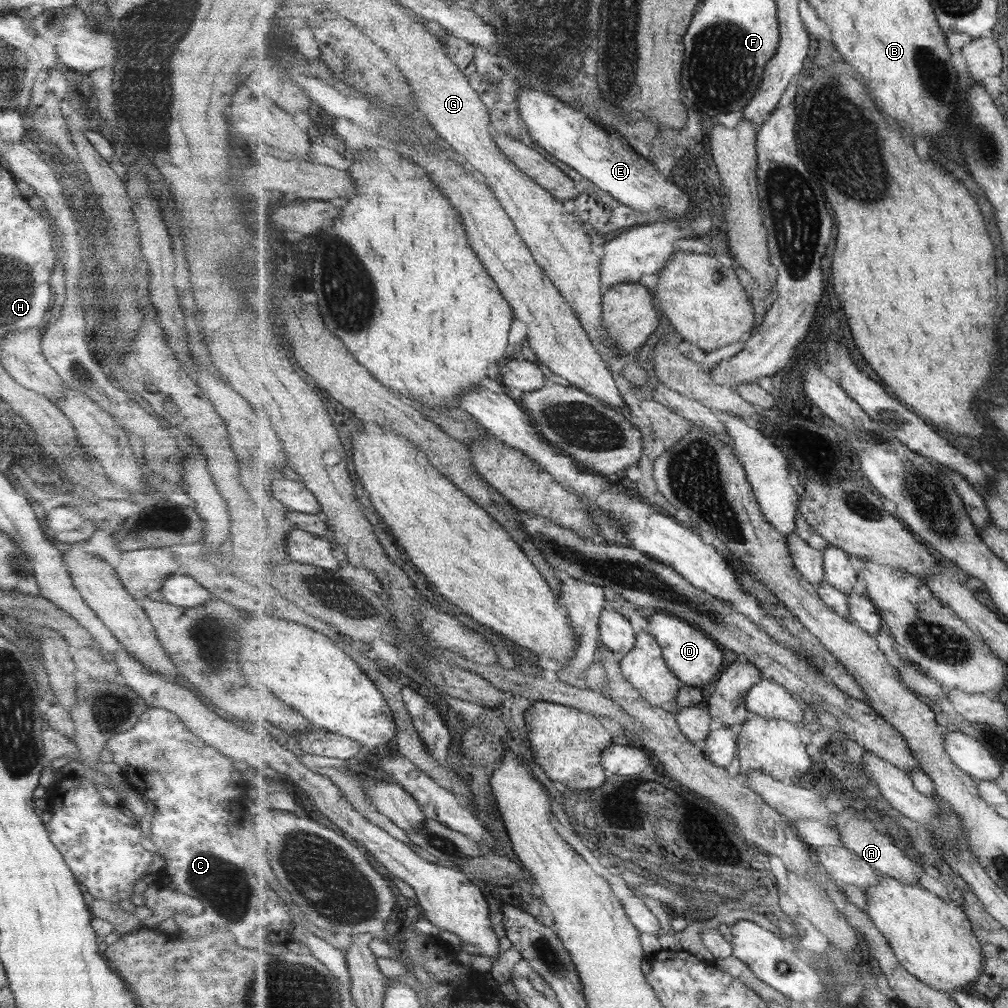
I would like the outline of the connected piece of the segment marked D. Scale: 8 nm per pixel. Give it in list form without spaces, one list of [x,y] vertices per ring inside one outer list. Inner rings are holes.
[[[645,612],[649,622],[649,631],[660,642],[665,660],[669,668],[686,685],[702,687],[717,678],[717,674],[723,670],[723,649],[717,646],[716,639],[712,639],[704,631],[699,630],[692,623],[667,612]]]

